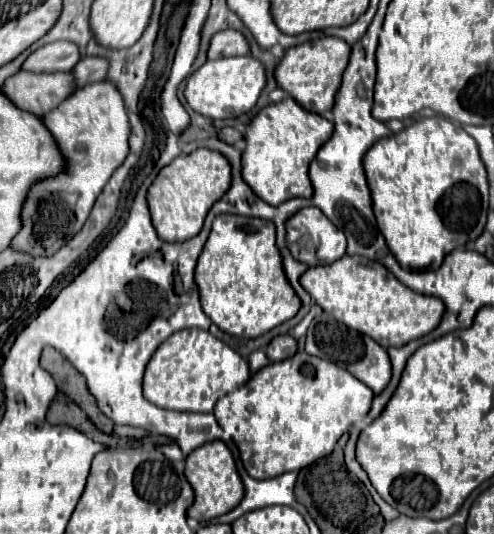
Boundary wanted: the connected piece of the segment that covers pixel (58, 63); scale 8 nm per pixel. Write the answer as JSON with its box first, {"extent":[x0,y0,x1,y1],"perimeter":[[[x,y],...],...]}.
{"extent":[22,40,80,72],"perimeter":[[[68,40],[52,42],[38,48],[22,66],[30,72],[68,72],[80,62],[80,52],[76,44]]]}

